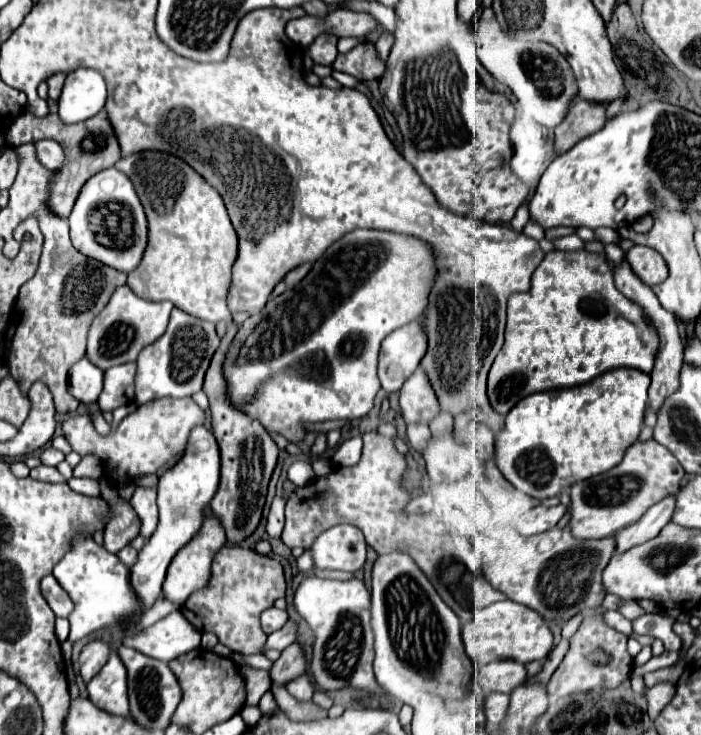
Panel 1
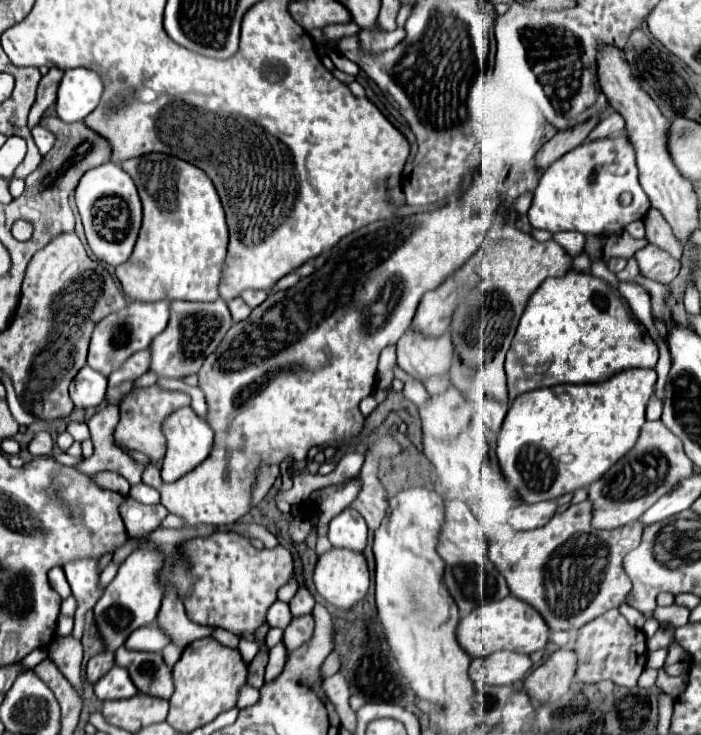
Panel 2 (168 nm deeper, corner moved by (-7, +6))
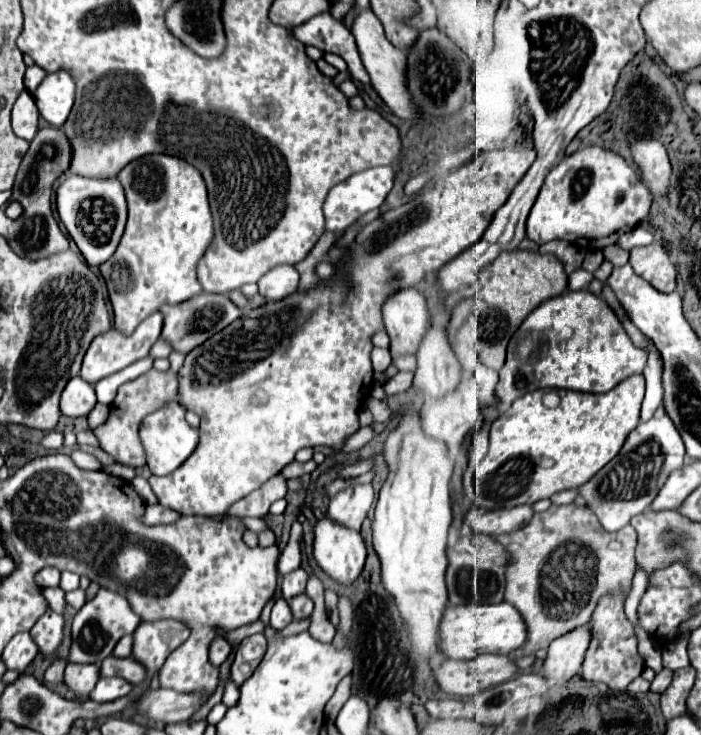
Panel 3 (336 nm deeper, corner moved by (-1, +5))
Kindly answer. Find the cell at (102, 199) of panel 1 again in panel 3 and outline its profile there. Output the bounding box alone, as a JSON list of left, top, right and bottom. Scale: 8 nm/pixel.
[58,174,126,266]

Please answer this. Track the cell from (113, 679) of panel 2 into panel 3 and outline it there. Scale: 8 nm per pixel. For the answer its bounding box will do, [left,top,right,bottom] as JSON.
[90,678,132,702]

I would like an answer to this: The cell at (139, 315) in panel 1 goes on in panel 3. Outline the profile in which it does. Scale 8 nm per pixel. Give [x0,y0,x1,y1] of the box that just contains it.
[80,312,162,384]

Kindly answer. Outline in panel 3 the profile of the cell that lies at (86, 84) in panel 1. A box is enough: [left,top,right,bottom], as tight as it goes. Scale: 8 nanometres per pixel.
[34,70,76,128]

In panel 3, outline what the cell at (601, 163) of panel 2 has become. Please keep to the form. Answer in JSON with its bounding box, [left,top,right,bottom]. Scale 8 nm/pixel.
[526,146,652,248]

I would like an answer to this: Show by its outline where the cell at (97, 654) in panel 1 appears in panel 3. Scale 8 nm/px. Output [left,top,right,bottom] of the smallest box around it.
[64,664,100,696]

